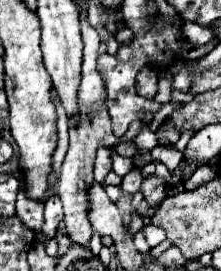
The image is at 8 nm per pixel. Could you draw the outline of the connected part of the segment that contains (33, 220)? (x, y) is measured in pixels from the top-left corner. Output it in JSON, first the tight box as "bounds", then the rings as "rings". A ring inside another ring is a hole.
{"bounds":[17,173,43,231],"rings":[[[19,173],[19,181],[21,181],[21,191],[17,195],[17,217],[21,219],[21,223],[25,227],[29,227],[31,231],[39,231],[43,225],[43,203],[39,201],[31,201],[25,197],[25,185],[23,185],[23,177]]]}

